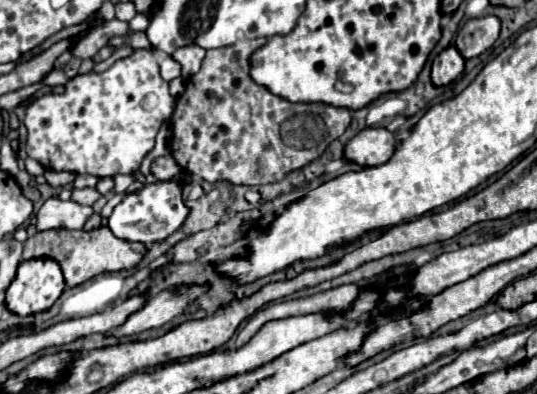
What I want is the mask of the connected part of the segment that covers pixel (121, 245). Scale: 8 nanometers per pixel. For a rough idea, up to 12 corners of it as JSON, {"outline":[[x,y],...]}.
{"outline":[[108,226],[44,230],[22,260],[50,258],[66,286],[102,272],[132,270],[144,244]]}

